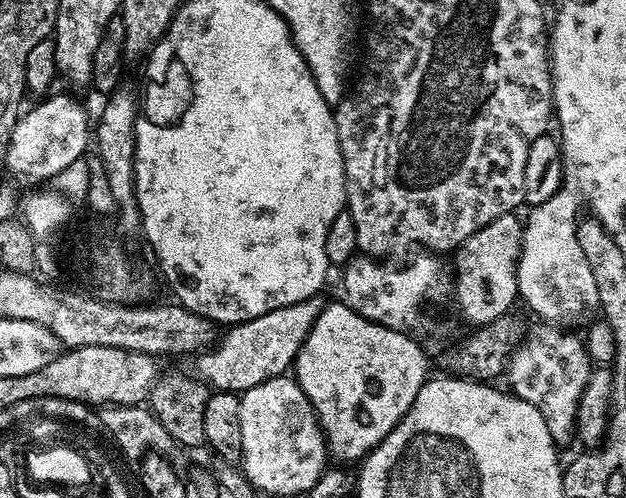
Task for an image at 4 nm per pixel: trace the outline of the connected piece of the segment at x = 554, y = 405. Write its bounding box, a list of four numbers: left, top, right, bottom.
[504,324,592,448]

